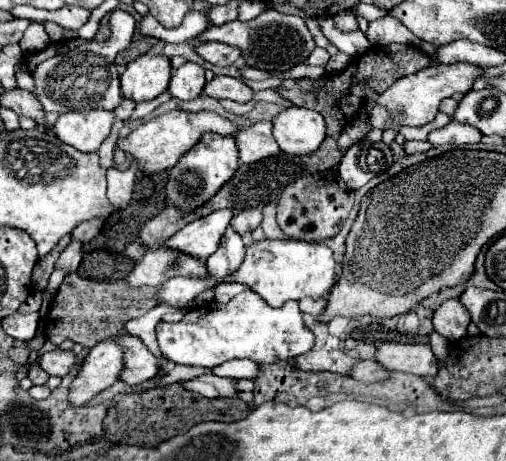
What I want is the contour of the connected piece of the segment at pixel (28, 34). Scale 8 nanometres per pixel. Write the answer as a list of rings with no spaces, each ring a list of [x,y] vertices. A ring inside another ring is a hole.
[[[31,23],[19,41],[23,55],[31,51],[41,51],[41,47],[47,47],[47,43],[49,43],[49,37],[43,29],[43,23]]]

